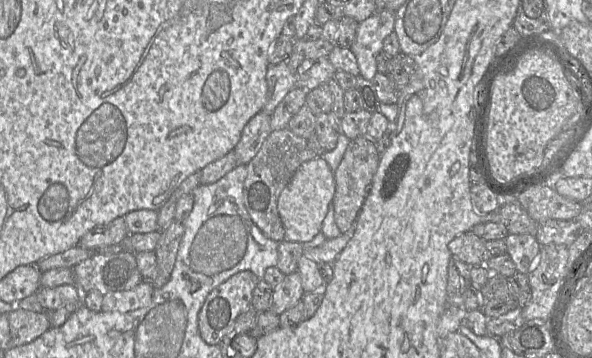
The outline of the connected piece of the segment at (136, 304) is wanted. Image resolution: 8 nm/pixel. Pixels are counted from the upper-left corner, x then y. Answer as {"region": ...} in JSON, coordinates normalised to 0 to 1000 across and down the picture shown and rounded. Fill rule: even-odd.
{"region":[[[240,785],[220,810],[182,816],[174,827],[172,869],[213,874],[252,852],[262,802],[255,785]]]}

